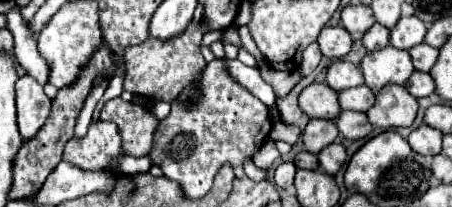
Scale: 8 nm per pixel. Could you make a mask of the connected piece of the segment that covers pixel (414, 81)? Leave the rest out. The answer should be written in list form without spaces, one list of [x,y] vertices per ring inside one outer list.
[[[414,71],[410,75],[410,79],[404,85],[416,99],[420,97],[428,97],[430,93],[434,93],[434,79],[430,77],[430,73],[422,73],[422,71]]]

